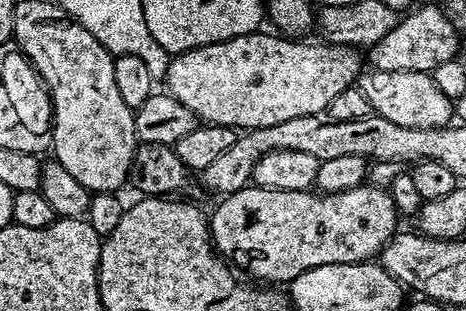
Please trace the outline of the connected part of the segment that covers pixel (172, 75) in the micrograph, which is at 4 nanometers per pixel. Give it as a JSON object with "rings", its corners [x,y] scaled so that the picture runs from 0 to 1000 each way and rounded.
{"rings":[[[560,109],[515,113],[502,125],[373,174],[350,257],[352,277],[363,277],[356,280],[361,302],[401,338],[401,350],[410,350],[410,363],[418,363],[433,399],[485,415],[541,415],[594,402],[599,389],[620,389],[624,376],[704,360],[706,331],[719,325],[719,312],[736,299],[736,286],[760,277],[777,238],[779,177],[768,154],[738,138],[655,138],[663,132]]]}

